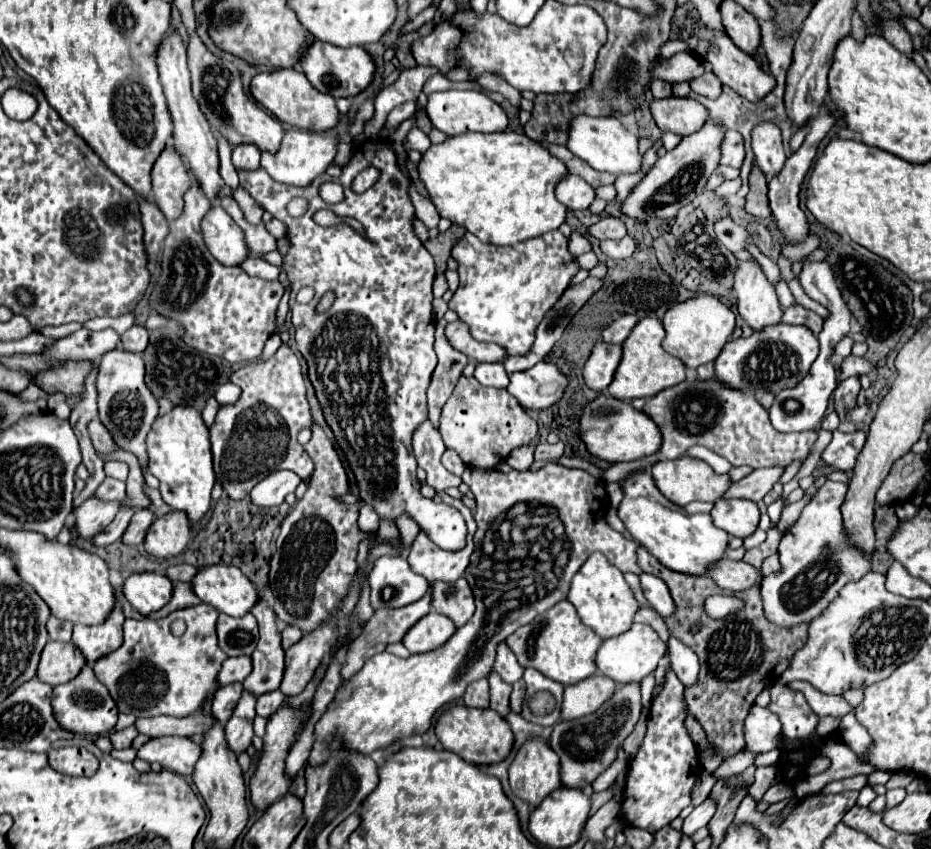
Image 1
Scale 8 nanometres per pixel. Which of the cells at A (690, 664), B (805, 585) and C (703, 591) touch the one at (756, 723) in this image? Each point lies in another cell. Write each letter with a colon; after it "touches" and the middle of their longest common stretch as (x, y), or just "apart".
A: apart
B: apart
C: touches (743, 726)

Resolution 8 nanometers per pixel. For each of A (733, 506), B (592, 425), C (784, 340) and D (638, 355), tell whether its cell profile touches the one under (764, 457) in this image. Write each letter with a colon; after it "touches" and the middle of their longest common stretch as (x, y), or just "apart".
A: apart
B: touches (657, 426)
C: touches (735, 389)
D: touches (669, 387)

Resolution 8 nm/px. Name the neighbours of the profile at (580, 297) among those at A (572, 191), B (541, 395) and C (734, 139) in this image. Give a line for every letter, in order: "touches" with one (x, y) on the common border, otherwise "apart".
A: apart
B: touches (526, 369)
C: apart

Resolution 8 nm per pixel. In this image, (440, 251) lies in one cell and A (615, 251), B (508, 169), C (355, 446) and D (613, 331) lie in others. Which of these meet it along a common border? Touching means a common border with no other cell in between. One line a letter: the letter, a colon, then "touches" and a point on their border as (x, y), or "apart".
A: apart
B: touches (460, 225)
C: touches (431, 256)
D: apart

